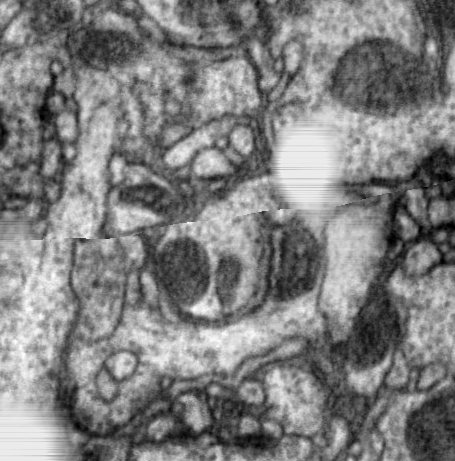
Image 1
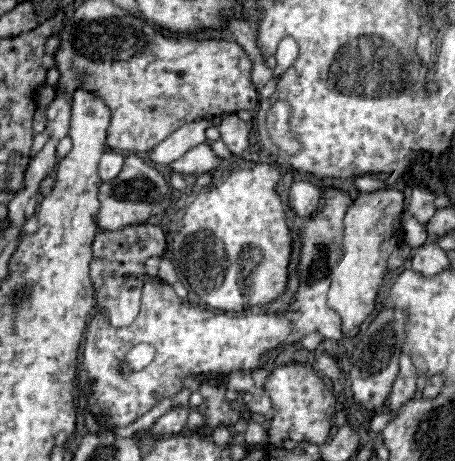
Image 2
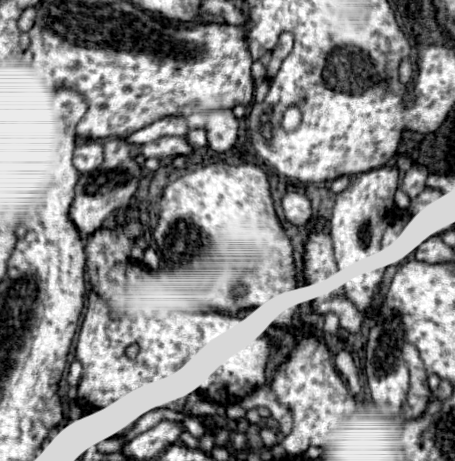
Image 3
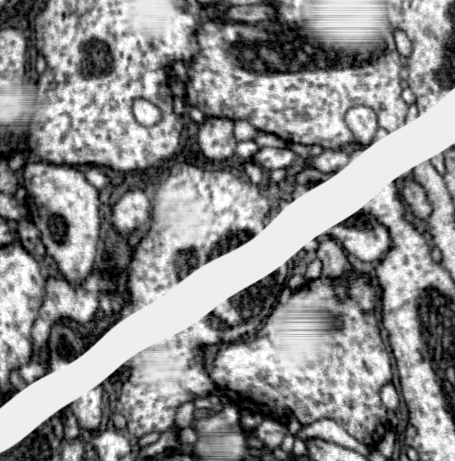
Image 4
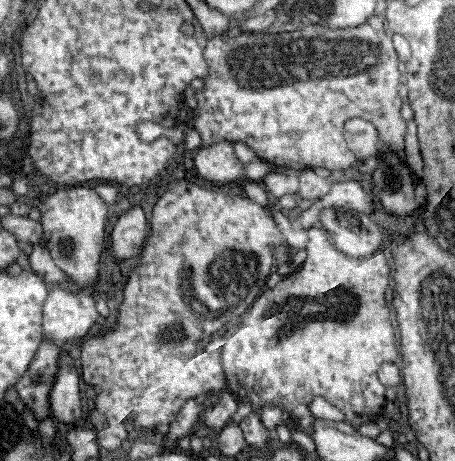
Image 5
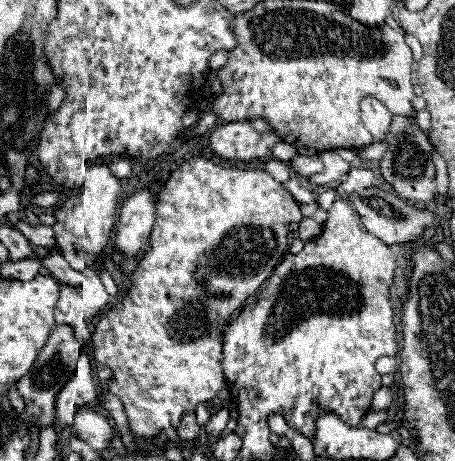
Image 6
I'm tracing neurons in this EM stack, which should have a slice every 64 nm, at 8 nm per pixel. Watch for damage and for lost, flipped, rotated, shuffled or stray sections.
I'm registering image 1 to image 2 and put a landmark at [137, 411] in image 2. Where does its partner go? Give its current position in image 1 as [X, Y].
[118, 420]

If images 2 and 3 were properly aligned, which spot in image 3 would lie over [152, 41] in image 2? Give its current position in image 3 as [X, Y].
[147, 34]

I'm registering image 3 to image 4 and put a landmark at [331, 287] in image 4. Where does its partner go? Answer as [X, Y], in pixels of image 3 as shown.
[119, 264]

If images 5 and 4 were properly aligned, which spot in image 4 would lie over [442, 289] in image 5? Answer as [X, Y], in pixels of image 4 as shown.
[438, 309]

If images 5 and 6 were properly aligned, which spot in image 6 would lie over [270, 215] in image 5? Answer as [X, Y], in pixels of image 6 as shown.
[290, 193]

